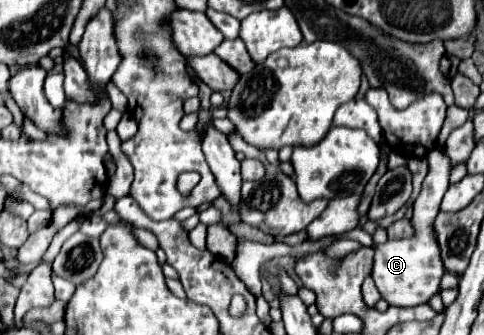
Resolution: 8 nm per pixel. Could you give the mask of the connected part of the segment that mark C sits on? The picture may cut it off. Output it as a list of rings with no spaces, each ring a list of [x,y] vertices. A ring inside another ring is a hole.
[[[442,147],[432,149],[428,155],[428,175],[422,183],[422,193],[418,195],[414,203],[414,215],[412,215],[412,225],[414,225],[414,237],[410,239],[388,239],[382,245],[374,243],[374,269],[372,269],[372,279],[376,283],[376,289],[380,291],[382,299],[388,305],[400,305],[400,307],[412,307],[412,305],[422,305],[428,303],[438,291],[440,291],[440,279],[446,273],[442,259],[440,259],[440,249],[438,241],[434,237],[434,219],[440,211],[442,197],[448,189],[448,177],[450,177],[450,161],[442,153]]]

